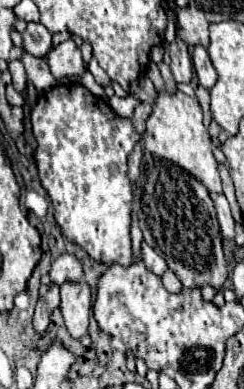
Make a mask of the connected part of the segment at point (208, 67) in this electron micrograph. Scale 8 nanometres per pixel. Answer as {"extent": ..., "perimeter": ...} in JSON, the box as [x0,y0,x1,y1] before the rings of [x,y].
{"extent":[191,45,219,89],"perimeter":[[[197,45],[197,47],[193,49],[191,59],[193,59],[195,73],[197,73],[197,77],[199,77],[199,83],[201,83],[205,89],[211,89],[211,87],[217,83],[219,77],[217,77],[217,71],[215,71],[211,59],[209,59],[207,49],[201,47],[201,45]]]}

